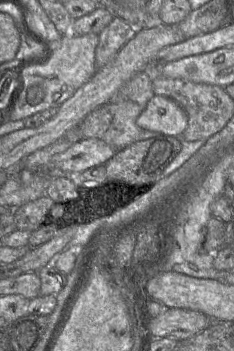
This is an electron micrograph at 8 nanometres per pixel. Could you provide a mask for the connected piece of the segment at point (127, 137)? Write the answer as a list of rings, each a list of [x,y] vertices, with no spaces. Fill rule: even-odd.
[[[145,71],[124,83],[105,103],[111,120],[102,140],[115,151],[138,141],[141,129],[136,120],[154,95],[150,74]]]

